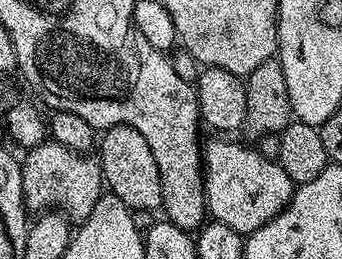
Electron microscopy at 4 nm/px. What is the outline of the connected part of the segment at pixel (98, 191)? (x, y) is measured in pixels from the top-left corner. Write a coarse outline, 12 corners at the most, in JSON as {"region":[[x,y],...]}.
{"region":[[44,142],[22,157],[32,213],[89,218],[104,195],[94,155]]}

